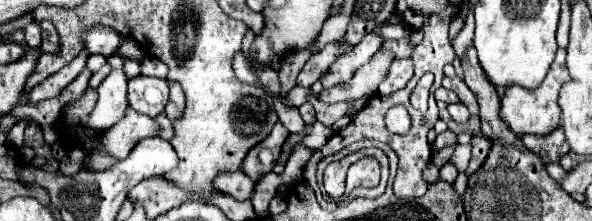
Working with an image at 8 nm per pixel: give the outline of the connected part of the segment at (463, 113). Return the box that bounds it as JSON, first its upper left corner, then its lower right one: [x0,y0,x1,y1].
[449,102,469,124]

